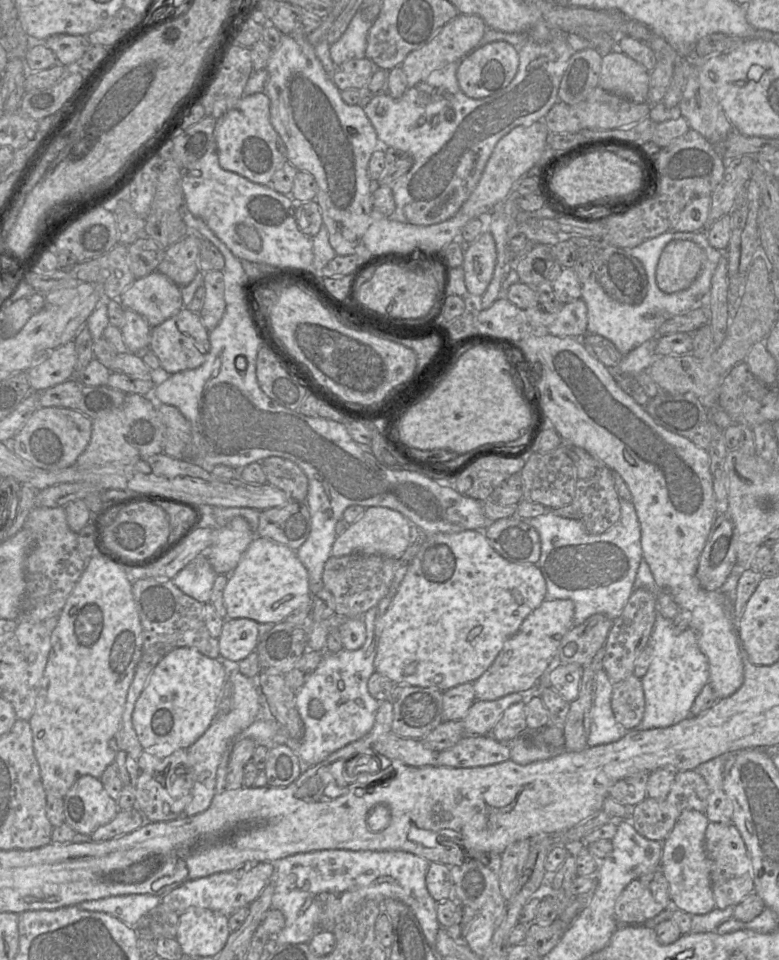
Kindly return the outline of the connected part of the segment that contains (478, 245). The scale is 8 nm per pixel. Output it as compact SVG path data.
M485 229L464 252L462 264L465 284L469 293L482 296L494 273L497 262L496 244L493 235Z

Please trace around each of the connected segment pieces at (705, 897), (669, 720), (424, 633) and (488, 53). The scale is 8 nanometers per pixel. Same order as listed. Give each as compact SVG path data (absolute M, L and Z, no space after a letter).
M684 810L663 841L660 867L669 884L671 904L690 915L706 914L715 908L705 850L705 832L708 823L705 813Z
M656 614L655 624L648 644L651 649L650 665L641 683L645 698L645 711L637 730L665 728L690 716L695 698L709 682L707 657L698 646L697 634L691 628L676 635L672 620Z
M466 530L451 534L428 534L419 552L410 563L383 617L383 629L374 659L375 671L389 678L396 685L430 687L442 692L463 683L473 683L491 666L505 642L518 631L525 618L541 605L546 596L546 581L539 567L536 564L518 564L505 559L490 545L483 531Z
M497 41L476 48L466 55L456 73L461 91L470 98L481 99L505 89L515 77L519 67L518 49L506 41Z

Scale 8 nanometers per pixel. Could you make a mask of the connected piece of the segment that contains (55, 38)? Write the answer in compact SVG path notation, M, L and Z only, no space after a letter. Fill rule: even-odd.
M55 34L45 40L45 46L53 51L59 64L69 66L82 58L90 42L87 36Z

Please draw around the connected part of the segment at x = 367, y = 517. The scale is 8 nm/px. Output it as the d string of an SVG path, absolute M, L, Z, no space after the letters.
M368 507L357 521L336 537L331 554L342 557L352 553L363 553L398 560L409 546L410 533L410 521L400 512L387 507Z

